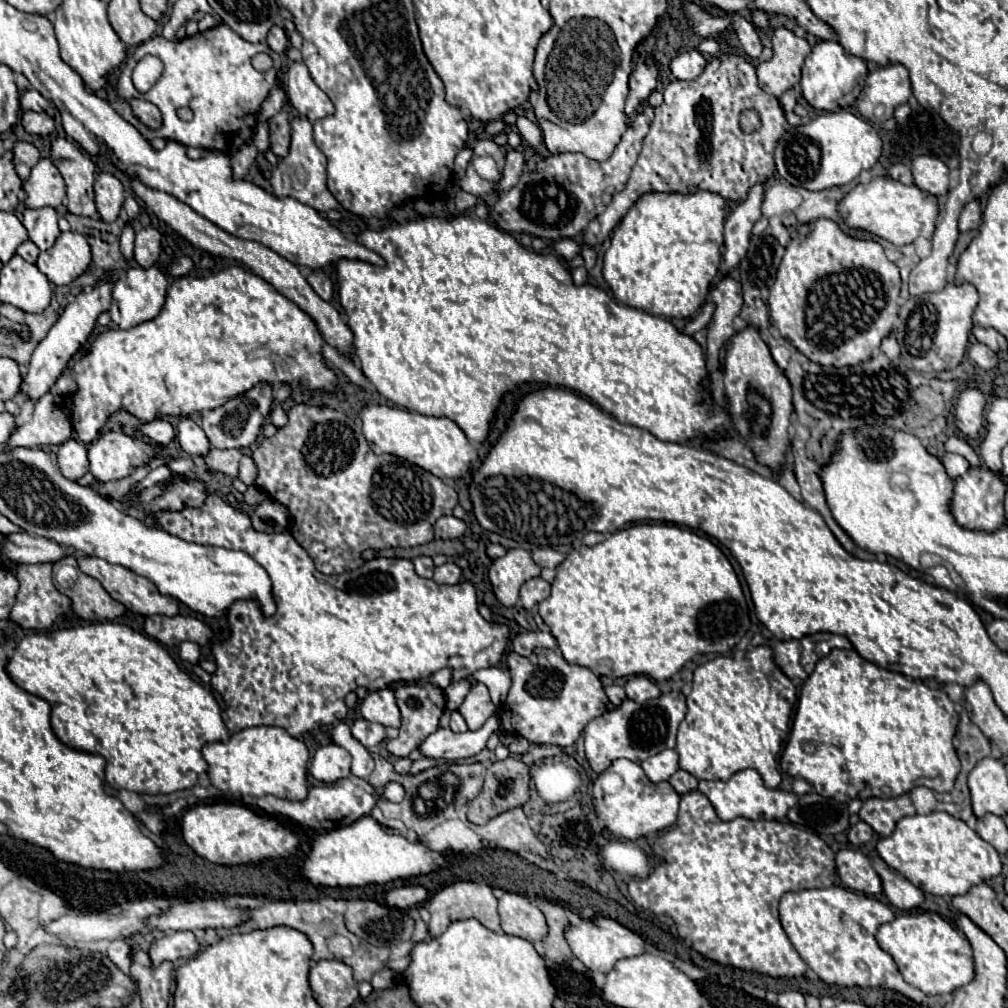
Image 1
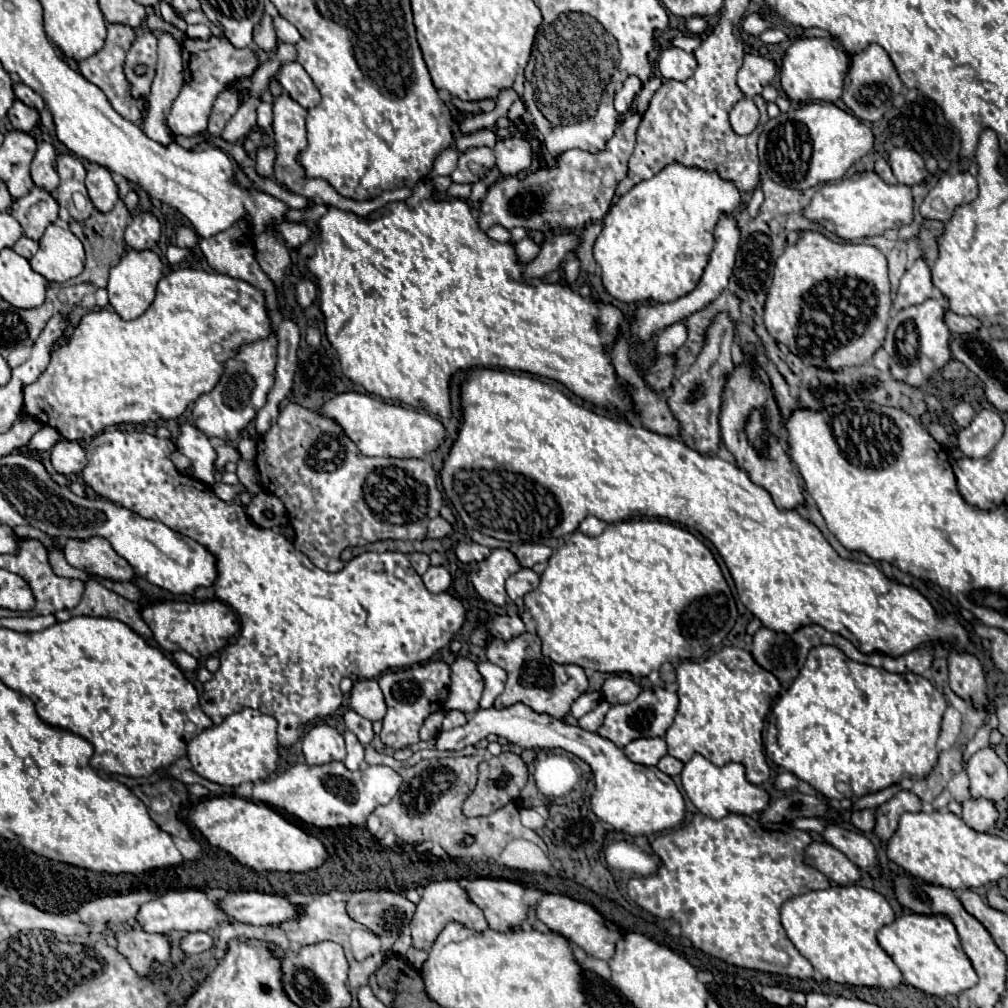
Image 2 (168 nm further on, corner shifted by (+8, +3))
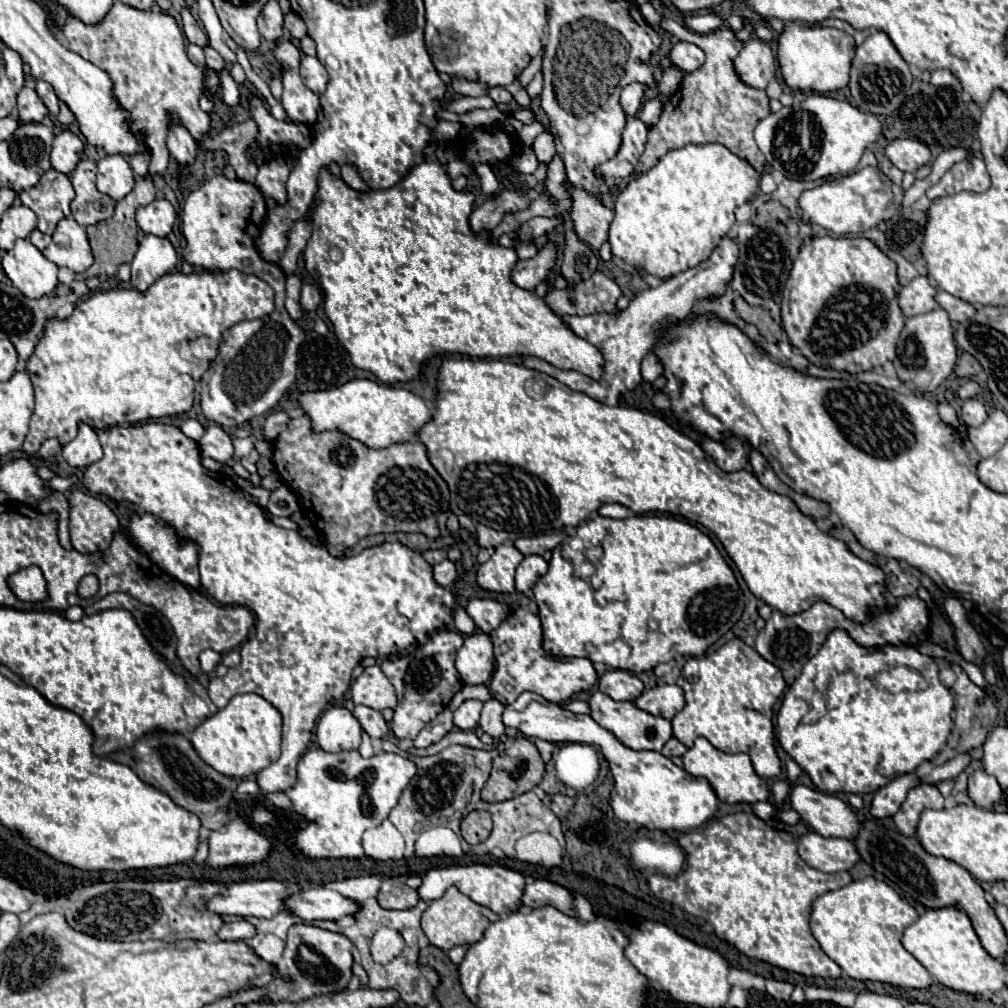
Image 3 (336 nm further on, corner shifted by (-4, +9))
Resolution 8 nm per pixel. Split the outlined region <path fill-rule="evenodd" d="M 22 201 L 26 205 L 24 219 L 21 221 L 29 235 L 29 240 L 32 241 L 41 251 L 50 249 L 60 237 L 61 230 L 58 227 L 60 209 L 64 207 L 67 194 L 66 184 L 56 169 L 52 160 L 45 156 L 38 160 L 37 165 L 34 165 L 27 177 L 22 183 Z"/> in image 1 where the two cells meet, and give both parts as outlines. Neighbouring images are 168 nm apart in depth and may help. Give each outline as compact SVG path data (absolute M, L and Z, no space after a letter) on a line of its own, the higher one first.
M45 156L38 160L22 183L22 201L27 209L52 207L60 211L65 204L66 184L52 160Z
M52 207L40 209L25 209L24 219L21 221L32 241L41 251L50 249L60 237L61 230L58 227L60 213Z

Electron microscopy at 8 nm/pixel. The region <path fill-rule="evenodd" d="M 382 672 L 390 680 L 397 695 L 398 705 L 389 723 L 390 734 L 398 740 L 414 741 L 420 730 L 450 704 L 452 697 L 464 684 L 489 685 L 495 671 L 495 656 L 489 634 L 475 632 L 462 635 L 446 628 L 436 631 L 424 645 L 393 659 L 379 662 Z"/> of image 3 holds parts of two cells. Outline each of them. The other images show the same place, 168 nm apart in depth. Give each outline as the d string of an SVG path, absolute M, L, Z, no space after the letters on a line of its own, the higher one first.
M446 628L436 631L424 645L393 659L379 662L382 672L390 680L397 695L398 705L389 723L390 734L398 740L414 741L420 730L450 704L452 697L464 686L455 666L457 652L464 643L464 635Z
M477 631L465 635L462 648L456 655L455 666L464 684L489 685L495 671L495 656L489 634Z

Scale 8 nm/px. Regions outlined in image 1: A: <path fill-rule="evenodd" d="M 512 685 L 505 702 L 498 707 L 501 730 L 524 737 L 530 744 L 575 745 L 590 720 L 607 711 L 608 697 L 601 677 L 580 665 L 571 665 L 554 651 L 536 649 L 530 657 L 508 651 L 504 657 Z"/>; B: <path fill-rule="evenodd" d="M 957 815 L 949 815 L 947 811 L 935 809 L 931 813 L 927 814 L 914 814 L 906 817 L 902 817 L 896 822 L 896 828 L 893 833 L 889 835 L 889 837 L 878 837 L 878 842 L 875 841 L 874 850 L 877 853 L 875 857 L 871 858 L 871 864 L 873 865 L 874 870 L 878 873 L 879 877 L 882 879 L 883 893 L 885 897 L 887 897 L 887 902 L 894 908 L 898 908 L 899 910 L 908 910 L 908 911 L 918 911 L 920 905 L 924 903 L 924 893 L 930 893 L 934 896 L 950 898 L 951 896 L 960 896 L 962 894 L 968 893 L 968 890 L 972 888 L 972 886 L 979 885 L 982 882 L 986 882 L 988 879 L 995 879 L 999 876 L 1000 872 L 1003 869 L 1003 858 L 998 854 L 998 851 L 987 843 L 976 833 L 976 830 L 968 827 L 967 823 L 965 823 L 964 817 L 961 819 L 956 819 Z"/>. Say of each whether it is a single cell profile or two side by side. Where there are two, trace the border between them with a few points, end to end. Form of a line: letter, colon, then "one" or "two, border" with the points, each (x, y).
A: one
B: two, border (877, 856), (897, 870), (907, 880), (915, 884), (923, 893)

